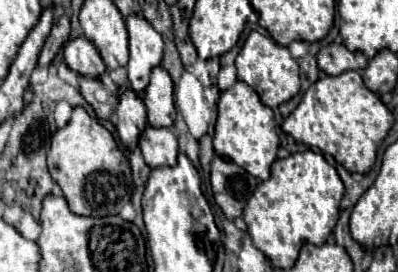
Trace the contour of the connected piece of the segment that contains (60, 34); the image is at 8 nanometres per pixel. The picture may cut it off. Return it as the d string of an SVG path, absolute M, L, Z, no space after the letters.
M58 16L58 18L54 20L52 32L50 32L50 36L46 38L46 44L44 44L42 52L40 52L38 66L42 66L42 68L48 66L48 64L52 62L52 58L56 56L56 52L60 50L60 46L68 40L68 36L70 36L70 22L68 22L66 16Z

